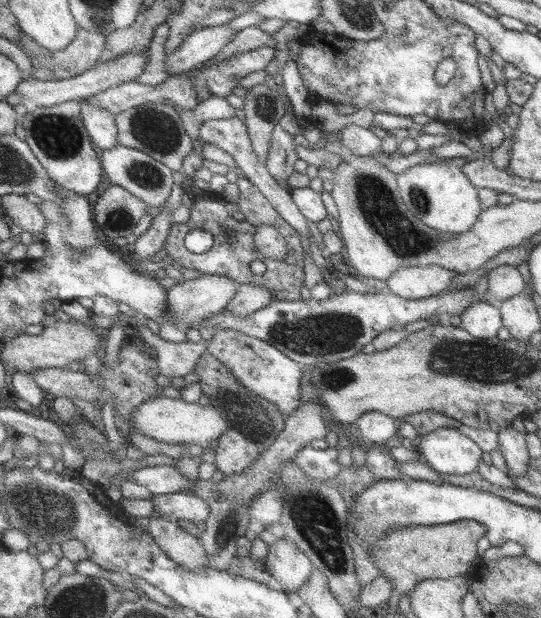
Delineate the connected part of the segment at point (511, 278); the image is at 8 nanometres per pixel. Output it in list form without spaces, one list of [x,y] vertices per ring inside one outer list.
[[[502,264],[487,274],[488,290],[485,301],[491,305],[499,305],[503,300],[520,295],[525,283],[518,271],[518,266]]]

